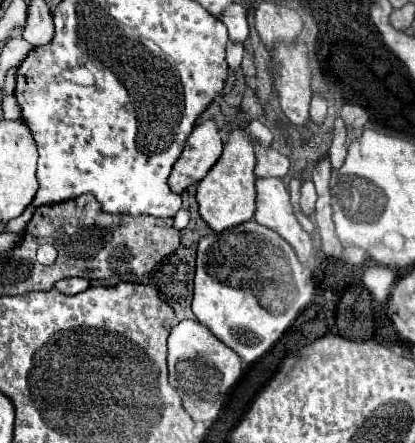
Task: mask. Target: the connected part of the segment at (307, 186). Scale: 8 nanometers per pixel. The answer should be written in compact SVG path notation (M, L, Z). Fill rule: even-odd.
M310 178L302 180L300 184L300 208L304 214L312 214L314 212L314 204L316 204L316 190L314 190L314 184Z

